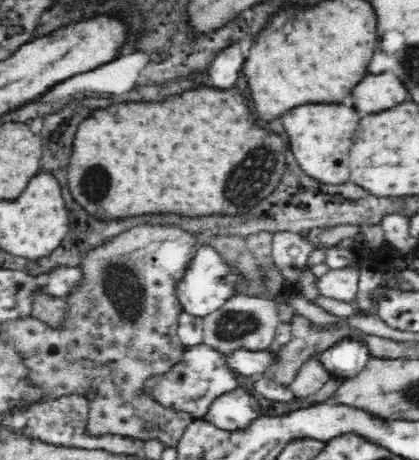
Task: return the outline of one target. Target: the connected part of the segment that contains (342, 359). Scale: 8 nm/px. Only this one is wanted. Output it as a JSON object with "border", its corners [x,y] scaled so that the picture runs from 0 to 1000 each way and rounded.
{"border":[[[823,737],[745,774],[795,822],[828,824],[845,817],[883,774],[874,750],[857,737]]]}

